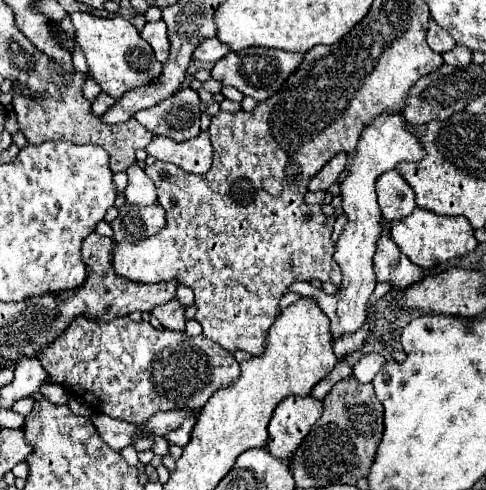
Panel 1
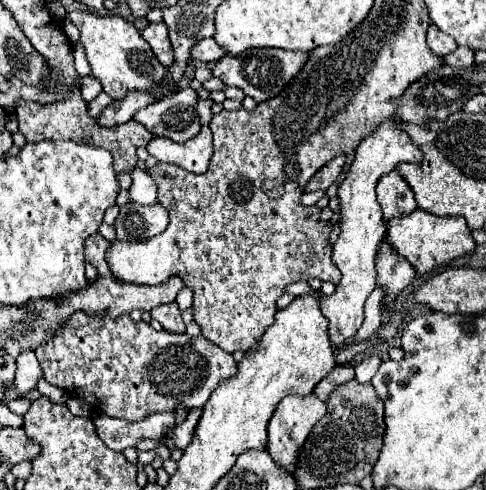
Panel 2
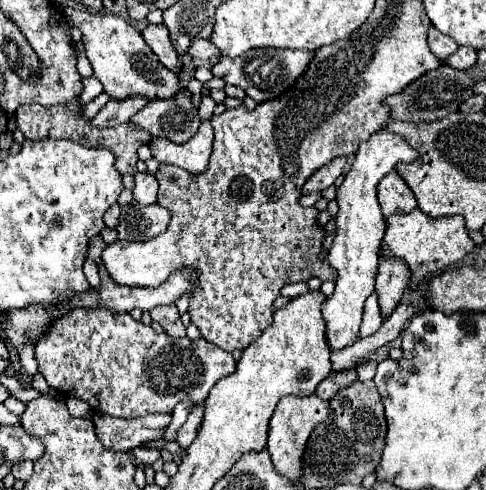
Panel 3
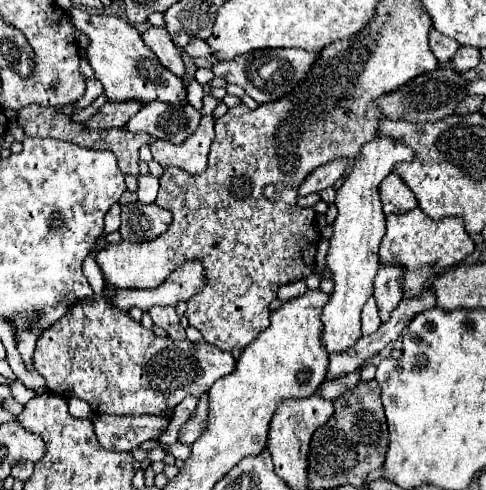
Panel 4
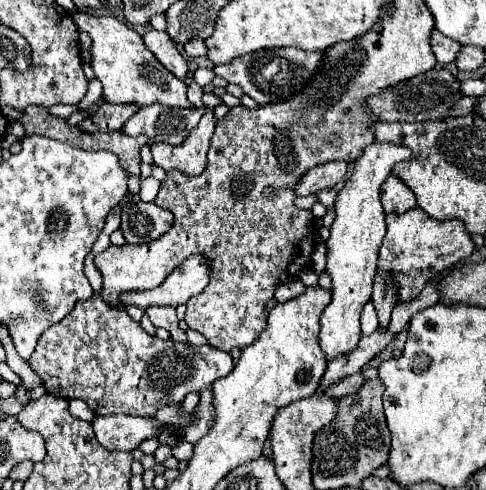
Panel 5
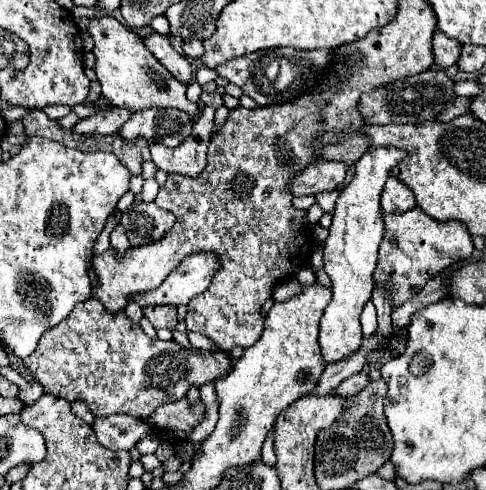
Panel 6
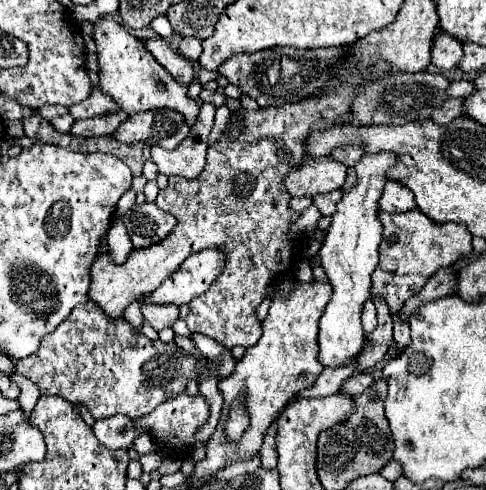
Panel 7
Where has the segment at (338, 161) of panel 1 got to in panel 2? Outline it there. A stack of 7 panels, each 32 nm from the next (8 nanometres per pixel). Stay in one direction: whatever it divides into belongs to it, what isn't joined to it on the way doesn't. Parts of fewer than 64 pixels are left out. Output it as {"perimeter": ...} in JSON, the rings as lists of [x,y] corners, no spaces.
{"perimeter":[[[344,154],[332,158],[324,168],[320,168],[320,170],[310,178],[310,182],[306,184],[306,192],[326,190],[330,184],[336,182],[338,174],[344,170],[344,164],[346,164],[346,156],[344,156]]]}

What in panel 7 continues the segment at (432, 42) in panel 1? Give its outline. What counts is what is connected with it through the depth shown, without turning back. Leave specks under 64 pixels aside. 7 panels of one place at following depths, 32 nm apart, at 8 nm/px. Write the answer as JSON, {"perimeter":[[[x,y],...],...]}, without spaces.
{"perimeter":[[[444,32],[436,34],[434,46],[432,46],[432,64],[438,70],[446,72],[446,70],[458,66],[460,58],[462,58],[462,42]]]}

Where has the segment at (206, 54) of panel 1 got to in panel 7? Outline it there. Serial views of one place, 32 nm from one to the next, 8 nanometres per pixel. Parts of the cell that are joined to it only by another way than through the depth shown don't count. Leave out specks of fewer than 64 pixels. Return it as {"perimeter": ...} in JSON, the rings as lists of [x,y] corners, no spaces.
{"perimeter":[[[182,38],[182,42],[178,44],[182,56],[186,56],[188,60],[198,60],[200,54],[202,54],[202,42],[196,40],[196,38]]]}

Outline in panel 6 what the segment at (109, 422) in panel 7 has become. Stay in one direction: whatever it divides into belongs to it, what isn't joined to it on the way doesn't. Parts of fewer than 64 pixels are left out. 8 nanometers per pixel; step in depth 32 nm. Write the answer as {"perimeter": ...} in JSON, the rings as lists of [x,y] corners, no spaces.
{"perimeter":[[[126,414],[96,418],[92,428],[98,442],[108,450],[132,450],[144,436],[156,434],[152,428],[148,428],[148,424],[144,424],[144,420]]]}

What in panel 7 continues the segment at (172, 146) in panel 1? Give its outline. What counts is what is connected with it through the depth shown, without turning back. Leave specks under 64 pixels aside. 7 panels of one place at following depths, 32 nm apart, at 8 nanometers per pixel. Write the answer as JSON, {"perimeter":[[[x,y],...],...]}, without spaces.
{"perimeter":[[[202,104],[196,124],[191,128],[190,136],[174,150],[152,146],[152,160],[158,170],[166,176],[184,176],[196,178],[204,164],[208,150],[208,137],[214,123],[214,104]]]}

